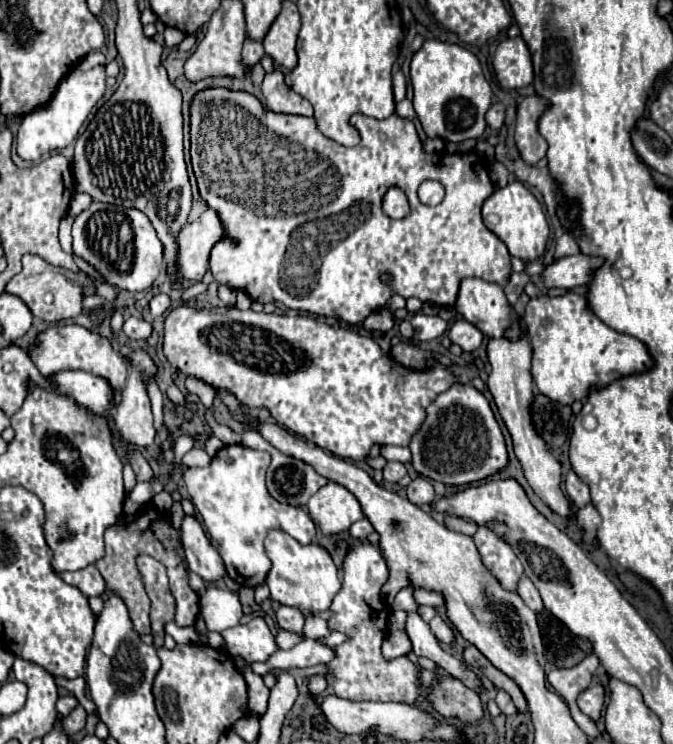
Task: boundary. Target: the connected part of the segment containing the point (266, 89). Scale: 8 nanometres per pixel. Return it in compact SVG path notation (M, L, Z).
M275 68L273 72L265 74L261 92L265 96L265 106L273 112L283 112L283 114L299 114L299 116L313 116L313 108L303 96L295 94L291 88L285 86L283 82L283 72Z

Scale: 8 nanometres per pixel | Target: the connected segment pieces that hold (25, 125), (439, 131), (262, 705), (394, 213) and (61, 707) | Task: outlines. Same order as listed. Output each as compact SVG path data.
M95 66L87 72L71 70L67 76L63 76L47 106L37 108L23 116L23 122L17 132L17 154L27 162L37 162L51 150L61 152L67 144L76 140L81 126L93 106L103 98L103 94L105 94L105 66Z
M429 38L411 60L413 106L429 138L459 144L485 132L485 112L491 106L491 88L483 78L481 64L467 48Z
M245 664L243 676L245 676L247 684L249 684L249 710L251 710L251 716L253 716L253 718L259 718L259 716L263 716L265 710L267 710L269 688L263 684L261 676L257 676L257 674L251 670L251 664Z
M391 188L383 198L383 210L389 218L403 218L403 192L399 188Z
M63 696L63 698L57 700L57 712L59 712L61 716L67 716L77 704L79 704L79 702L77 702L75 696Z

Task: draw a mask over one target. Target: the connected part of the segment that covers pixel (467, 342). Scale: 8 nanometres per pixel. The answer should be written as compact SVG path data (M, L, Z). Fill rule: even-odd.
M457 318L449 328L449 338L451 338L451 342L459 344L463 352L473 352L481 346L485 336L475 324L471 324L463 318Z

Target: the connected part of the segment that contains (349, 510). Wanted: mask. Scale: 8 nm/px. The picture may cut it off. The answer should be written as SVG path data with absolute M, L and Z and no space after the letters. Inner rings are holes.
M329 482L319 488L309 498L307 510L323 534L341 534L365 516L357 498L337 482Z

